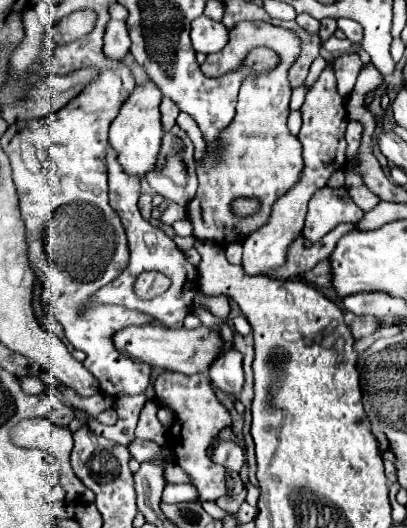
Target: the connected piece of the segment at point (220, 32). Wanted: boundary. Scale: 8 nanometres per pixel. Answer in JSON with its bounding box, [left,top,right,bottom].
[190,16,228,54]

